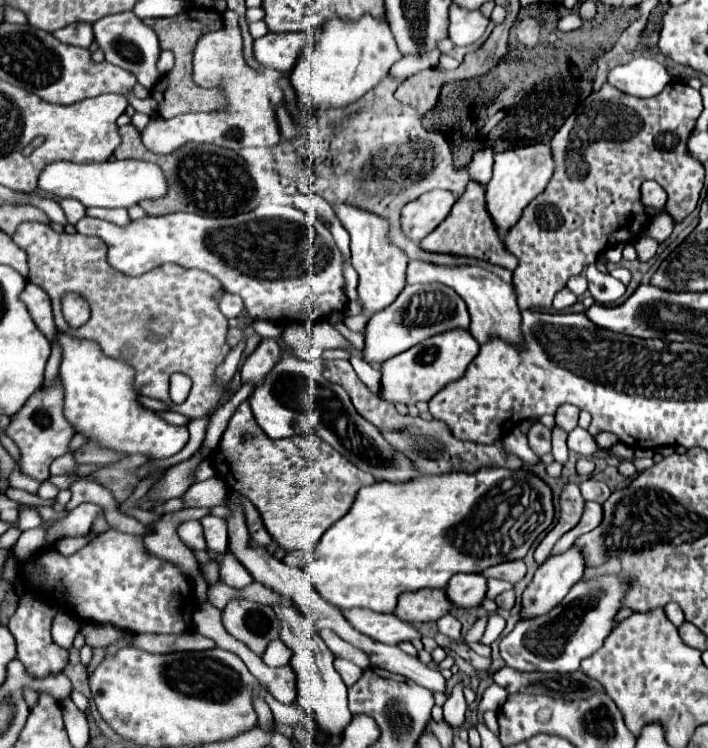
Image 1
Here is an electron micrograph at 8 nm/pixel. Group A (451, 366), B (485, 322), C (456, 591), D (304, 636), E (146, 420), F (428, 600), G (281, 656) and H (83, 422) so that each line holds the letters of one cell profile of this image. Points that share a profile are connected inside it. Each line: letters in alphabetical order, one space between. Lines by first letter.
A
B
C
D
E H
F
G

